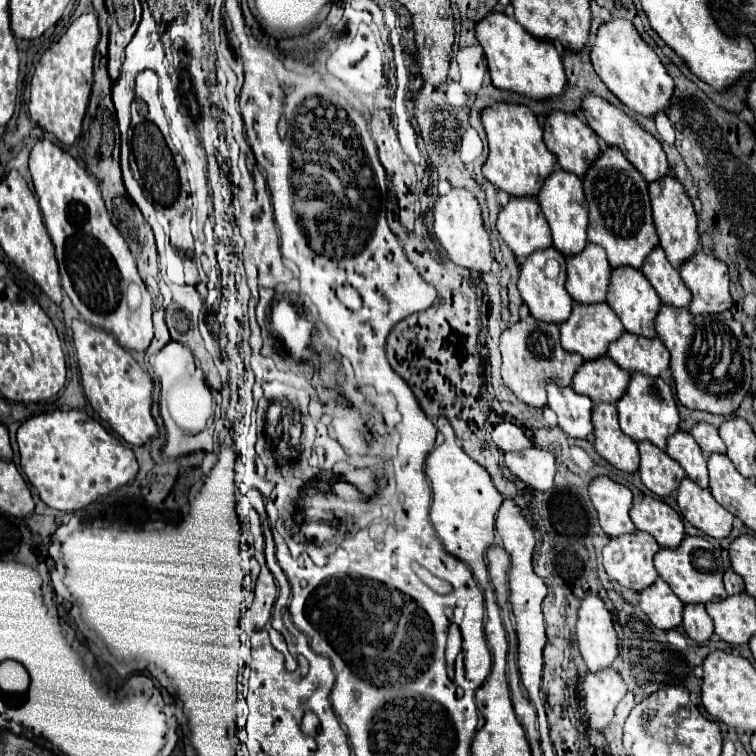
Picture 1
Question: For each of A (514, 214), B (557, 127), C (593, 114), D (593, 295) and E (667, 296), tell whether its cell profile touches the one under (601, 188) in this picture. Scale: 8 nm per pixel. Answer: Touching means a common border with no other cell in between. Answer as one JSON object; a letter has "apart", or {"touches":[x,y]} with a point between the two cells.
{"A":"apart","B":{"touches":[592,163]},"C":{"touches":[628,161]},"D":{"touches":[604,252]},"E":{"touches":[646,257]}}

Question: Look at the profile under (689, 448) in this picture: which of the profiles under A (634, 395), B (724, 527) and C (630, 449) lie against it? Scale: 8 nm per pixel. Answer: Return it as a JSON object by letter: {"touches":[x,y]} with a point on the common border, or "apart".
{"A":{"touches":[669,437]},"B":{"touches":[696,483]},"C":"apart"}

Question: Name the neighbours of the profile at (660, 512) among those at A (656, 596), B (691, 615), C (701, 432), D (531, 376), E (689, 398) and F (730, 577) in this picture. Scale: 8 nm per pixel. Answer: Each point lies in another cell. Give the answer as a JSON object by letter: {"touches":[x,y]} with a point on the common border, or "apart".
{"A":"apart","B":"apart","C":"apart","D":"apart","E":"apart","F":"apart"}

